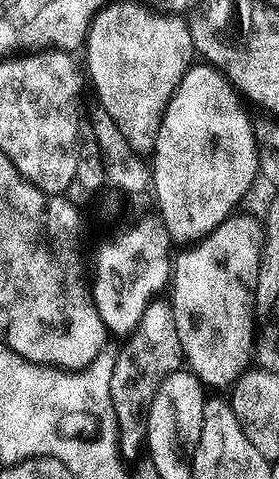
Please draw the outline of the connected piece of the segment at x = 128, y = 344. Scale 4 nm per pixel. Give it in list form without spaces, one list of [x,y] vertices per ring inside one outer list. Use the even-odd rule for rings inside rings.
[[[155,297],[141,313],[141,321],[122,340],[113,365],[111,400],[113,413],[119,422],[119,453],[124,457],[138,456],[147,441],[147,418],[157,389],[173,372],[184,366],[181,341],[177,337],[177,321],[166,298]]]

